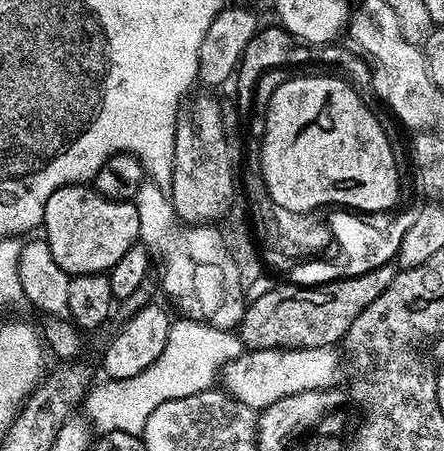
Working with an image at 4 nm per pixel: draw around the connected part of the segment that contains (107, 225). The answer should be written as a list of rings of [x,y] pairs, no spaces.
[[[74,184],[51,192],[45,205],[43,237],[51,248],[51,256],[55,256],[55,264],[59,264],[59,268],[63,268],[71,276],[104,274],[115,264],[119,264],[123,252],[127,252],[127,248],[131,248],[140,239],[141,221],[132,201],[106,196],[89,184]]]

